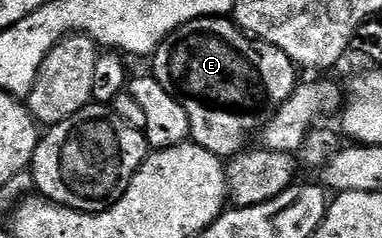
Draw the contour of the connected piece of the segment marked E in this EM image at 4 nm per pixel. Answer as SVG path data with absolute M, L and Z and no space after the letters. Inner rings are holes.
M228 16L199 18L198 20L190 20L184 26L179 26L173 34L165 38L164 42L156 49L155 54L151 55L150 62L152 62L151 77L156 78L158 84L162 84L162 88L166 88L166 92L170 92L170 96L174 96L182 104L182 108L186 108L186 116L190 116L191 141L202 148L206 148L206 152L214 152L214 156L218 156L222 160L233 158L234 155L239 154L241 150L245 149L249 145L248 137L255 130L256 133L263 131L268 119L276 115L276 110L279 106L286 104L286 100L290 100L290 96L298 85L298 77L296 78L298 67L296 63L290 60L290 56L286 56L286 52L282 52L282 48L245 34L236 25L235 21Z

